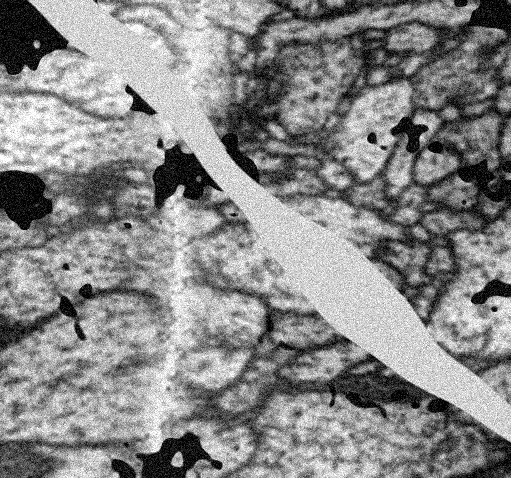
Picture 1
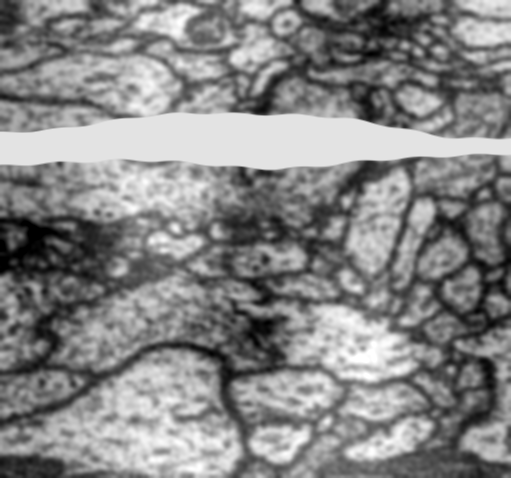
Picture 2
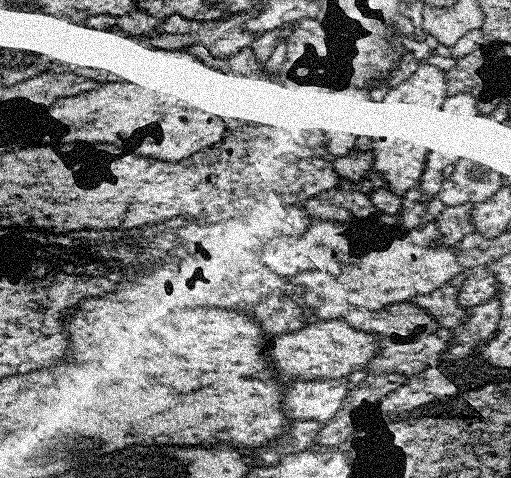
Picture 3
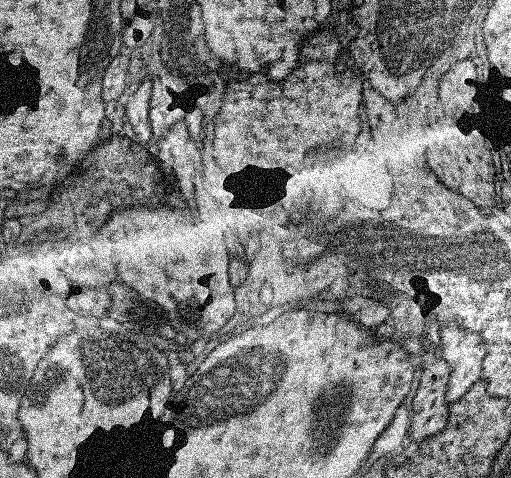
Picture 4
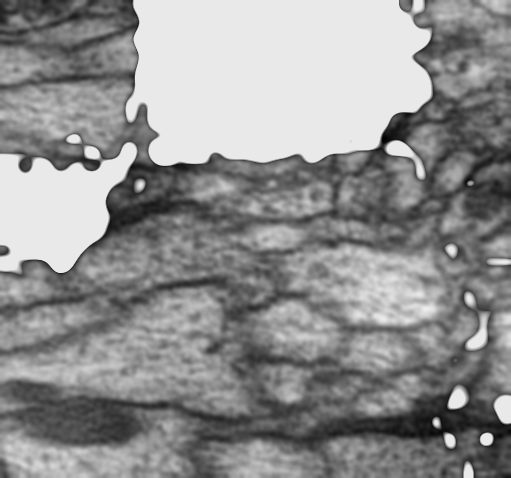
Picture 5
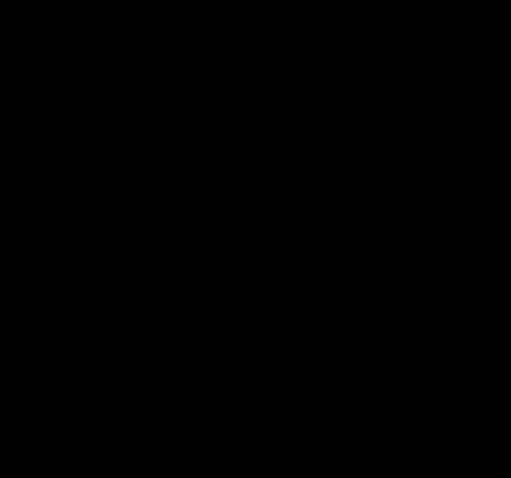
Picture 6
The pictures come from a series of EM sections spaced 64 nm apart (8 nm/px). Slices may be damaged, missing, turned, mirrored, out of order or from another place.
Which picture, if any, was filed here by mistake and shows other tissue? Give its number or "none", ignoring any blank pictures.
4

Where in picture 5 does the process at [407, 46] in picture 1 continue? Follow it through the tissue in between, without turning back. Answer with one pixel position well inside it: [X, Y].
[476, 75]

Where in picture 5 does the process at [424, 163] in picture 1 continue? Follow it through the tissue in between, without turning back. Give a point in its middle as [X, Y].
[484, 205]

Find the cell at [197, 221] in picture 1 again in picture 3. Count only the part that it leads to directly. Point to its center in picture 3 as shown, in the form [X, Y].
[283, 256]

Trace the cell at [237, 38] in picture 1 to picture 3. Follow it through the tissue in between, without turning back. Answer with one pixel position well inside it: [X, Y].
[264, 46]

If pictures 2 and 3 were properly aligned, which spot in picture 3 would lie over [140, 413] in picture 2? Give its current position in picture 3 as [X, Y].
[165, 382]

